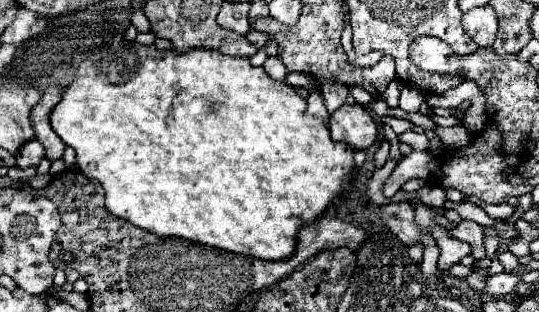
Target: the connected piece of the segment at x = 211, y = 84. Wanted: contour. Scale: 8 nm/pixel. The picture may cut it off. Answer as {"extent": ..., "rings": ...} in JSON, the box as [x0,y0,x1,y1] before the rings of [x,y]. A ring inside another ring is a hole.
{"extent":[51,38,353,260],"rings":[[[115,38],[111,46],[95,50],[77,70],[77,78],[65,88],[63,100],[51,112],[51,126],[59,138],[73,146],[77,152],[77,168],[95,178],[105,188],[105,206],[111,214],[133,222],[139,228],[161,236],[179,236],[193,242],[209,244],[235,254],[245,254],[261,260],[285,260],[295,252],[297,232],[309,222],[315,222],[325,210],[341,198],[351,186],[353,174],[353,148],[345,142],[335,142],[329,136],[329,126],[323,118],[307,114],[307,100],[297,94],[297,90],[285,82],[277,82],[265,74],[263,68],[249,64],[249,58],[225,56],[217,50],[195,48],[187,54],[175,50],[159,52],[155,46],[139,46],[137,42],[127,42]]]}

